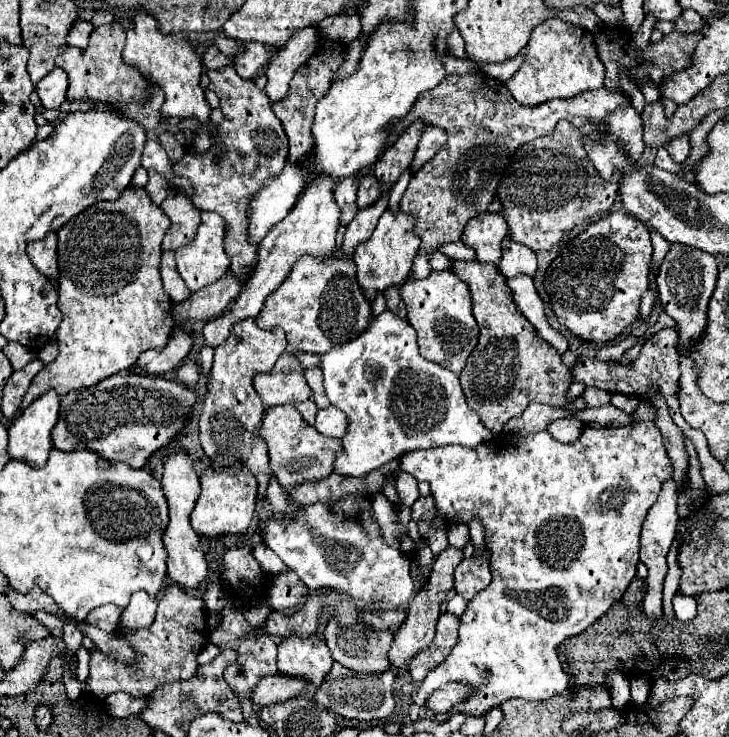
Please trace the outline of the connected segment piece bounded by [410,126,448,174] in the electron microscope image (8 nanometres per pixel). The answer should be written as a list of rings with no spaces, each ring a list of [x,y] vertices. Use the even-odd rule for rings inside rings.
[[[426,126],[424,132],[422,132],[422,136],[420,136],[420,140],[418,140],[410,172],[412,174],[418,172],[418,168],[422,168],[422,164],[426,164],[442,148],[442,144],[446,142],[446,138],[448,138],[448,134],[442,128]]]

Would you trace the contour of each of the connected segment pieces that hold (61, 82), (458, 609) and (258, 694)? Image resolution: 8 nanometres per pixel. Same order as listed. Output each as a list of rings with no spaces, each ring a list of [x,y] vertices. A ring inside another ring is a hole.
[[[54,68],[48,76],[44,76],[36,84],[42,106],[50,110],[56,110],[66,100],[66,88],[68,88],[68,76],[66,72],[62,72],[62,68]]]
[[[456,594],[454,598],[450,598],[450,600],[448,600],[446,610],[448,610],[448,612],[452,612],[452,614],[456,614],[456,616],[462,616],[462,614],[464,614],[464,610],[466,610],[466,604],[468,604],[468,602],[466,602],[462,596],[458,596],[458,594]]]
[[[274,674],[274,676],[264,676],[250,692],[248,700],[260,708],[264,706],[270,706],[270,704],[276,704],[276,702],[282,702],[282,700],[288,700],[288,698],[294,698],[298,696],[308,684],[300,678],[294,678],[290,680],[288,676],[282,676],[282,674]]]

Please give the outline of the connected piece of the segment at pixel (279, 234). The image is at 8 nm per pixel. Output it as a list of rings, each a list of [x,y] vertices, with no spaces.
[[[322,176],[322,178],[314,180],[310,184],[310,188],[304,190],[304,194],[296,202],[294,210],[290,210],[290,214],[270,230],[270,234],[262,240],[262,244],[258,248],[258,264],[254,270],[256,276],[252,274],[250,280],[244,284],[240,296],[236,298],[236,302],[228,314],[224,314],[216,320],[210,320],[204,326],[204,332],[202,332],[204,346],[210,346],[210,348],[220,346],[230,336],[230,330],[234,324],[238,324],[240,320],[244,320],[248,316],[252,316],[252,318],[258,316],[266,296],[272,294],[286,280],[286,276],[290,274],[292,266],[296,264],[296,260],[300,256],[316,256],[316,258],[328,260],[336,254],[338,248],[336,248],[334,236],[336,236],[338,218],[340,218],[340,208],[332,196],[336,184],[338,184],[338,180],[330,178],[330,176]]]

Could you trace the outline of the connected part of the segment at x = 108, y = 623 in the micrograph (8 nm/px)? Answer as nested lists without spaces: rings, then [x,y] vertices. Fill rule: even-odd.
[[[114,604],[100,606],[94,612],[90,612],[90,616],[86,618],[86,624],[92,624],[92,626],[96,626],[100,630],[106,630],[106,632],[112,632],[114,628],[118,628],[120,612],[122,610],[118,610]]]

